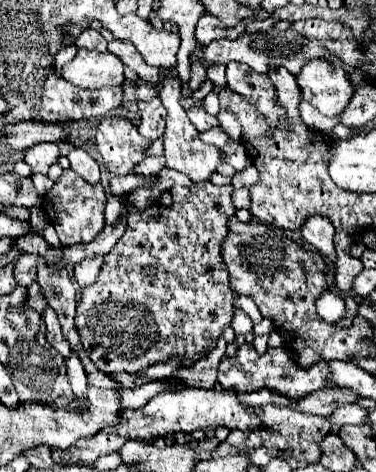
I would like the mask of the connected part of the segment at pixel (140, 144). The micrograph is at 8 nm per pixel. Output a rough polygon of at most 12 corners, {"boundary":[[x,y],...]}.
{"boundary":[[133,120],[99,122],[95,146],[109,174],[125,176],[151,140]]}

